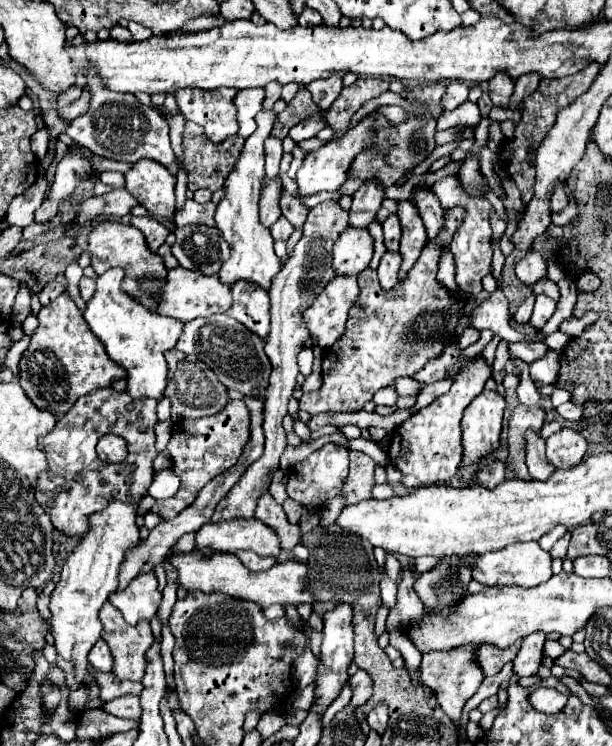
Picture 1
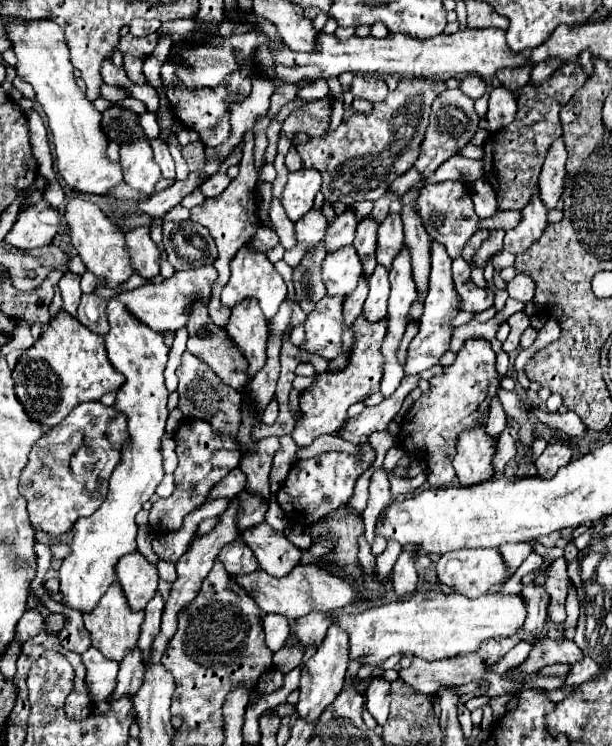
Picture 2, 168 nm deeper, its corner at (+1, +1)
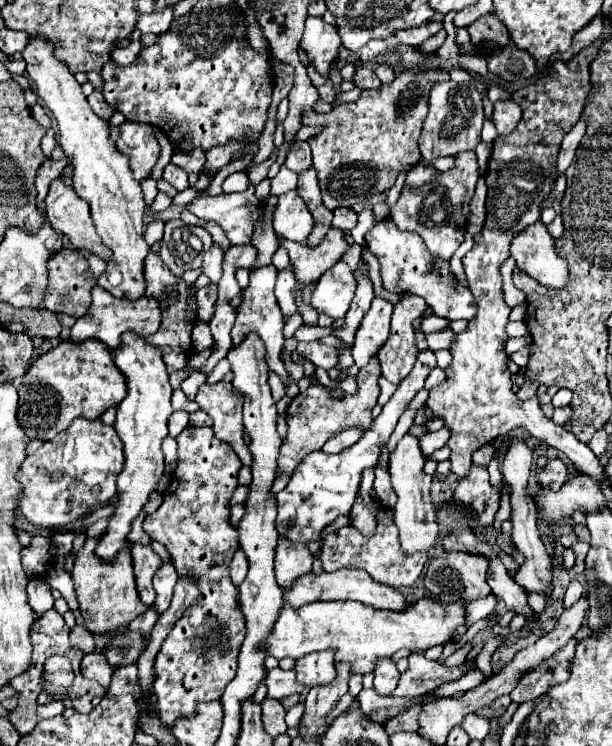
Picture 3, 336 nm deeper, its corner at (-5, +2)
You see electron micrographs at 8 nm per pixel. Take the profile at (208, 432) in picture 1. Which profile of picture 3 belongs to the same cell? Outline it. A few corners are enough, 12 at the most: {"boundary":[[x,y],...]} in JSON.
{"boundary":[[209,426],[143,530],[201,596],[157,654],[161,722],[237,674],[245,616],[229,562],[241,462]]}

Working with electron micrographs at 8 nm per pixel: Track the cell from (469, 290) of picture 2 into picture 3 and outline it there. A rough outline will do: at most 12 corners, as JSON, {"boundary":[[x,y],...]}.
{"boundary":[[381,220],[365,234],[383,288],[413,292],[449,320],[471,320],[469,288],[449,282],[421,236]]}

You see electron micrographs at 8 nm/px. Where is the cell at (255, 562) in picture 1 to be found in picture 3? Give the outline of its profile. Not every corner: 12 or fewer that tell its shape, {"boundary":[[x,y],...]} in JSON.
{"boundary":[[239,548],[231,560],[231,580],[239,586],[249,560]]}

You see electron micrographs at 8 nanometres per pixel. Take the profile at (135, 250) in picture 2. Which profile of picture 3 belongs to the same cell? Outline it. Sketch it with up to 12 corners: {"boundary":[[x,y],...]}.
{"boundary":[[161,256],[145,258],[145,296],[163,310],[159,346],[169,372],[193,354],[185,300],[189,286],[173,276]]}

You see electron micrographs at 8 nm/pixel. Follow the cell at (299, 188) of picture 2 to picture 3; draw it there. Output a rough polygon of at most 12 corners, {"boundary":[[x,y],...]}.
{"boundary":[[297,190],[279,196],[273,228],[279,238],[305,242],[313,216]]}

